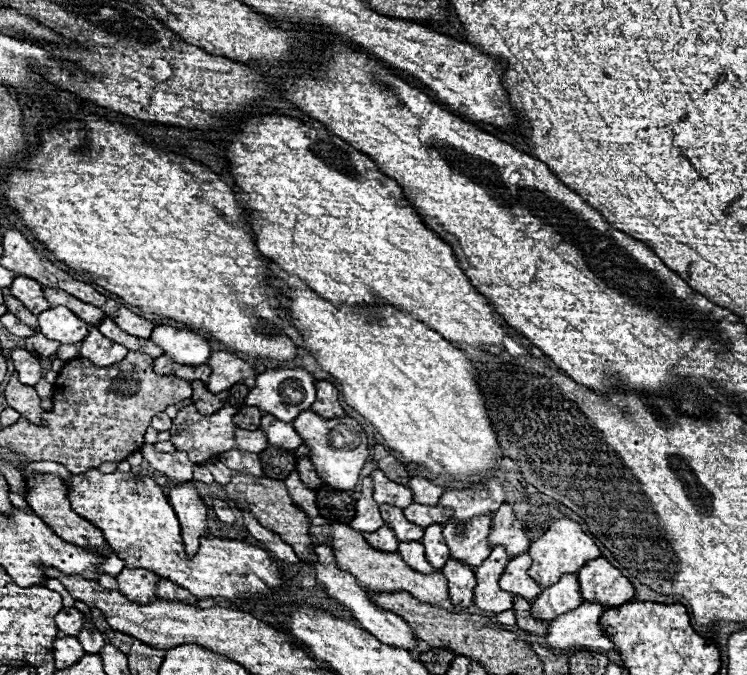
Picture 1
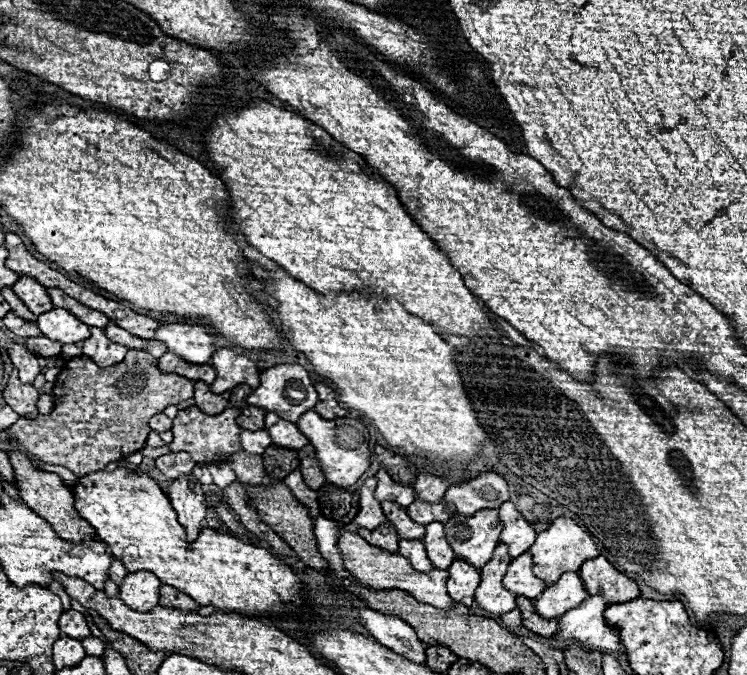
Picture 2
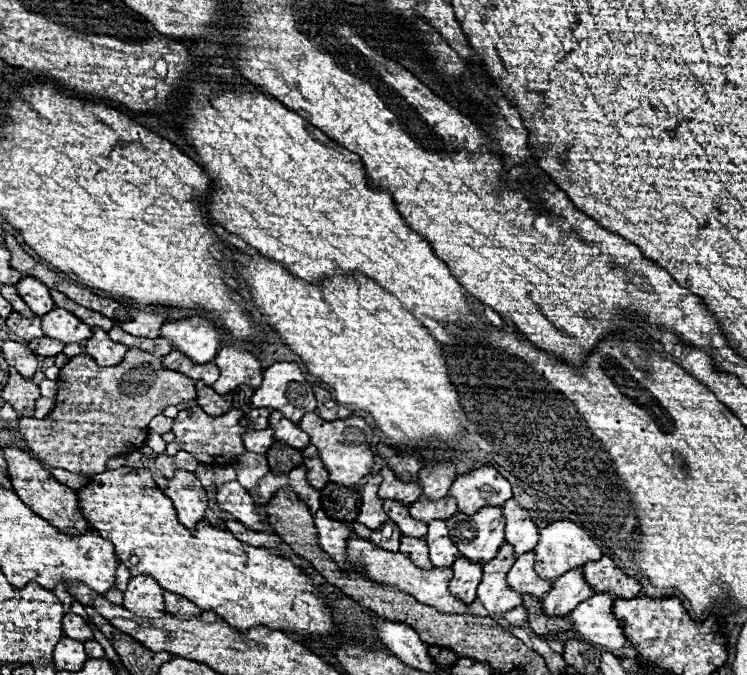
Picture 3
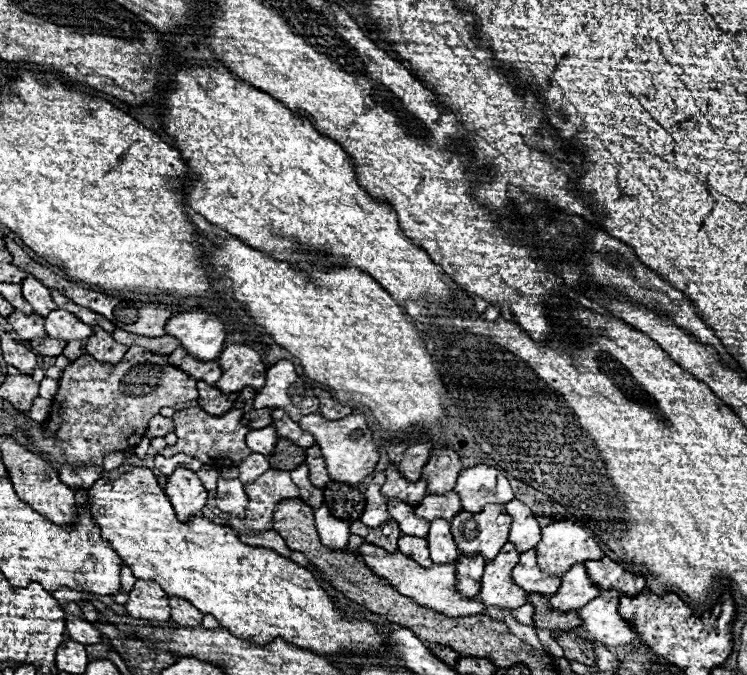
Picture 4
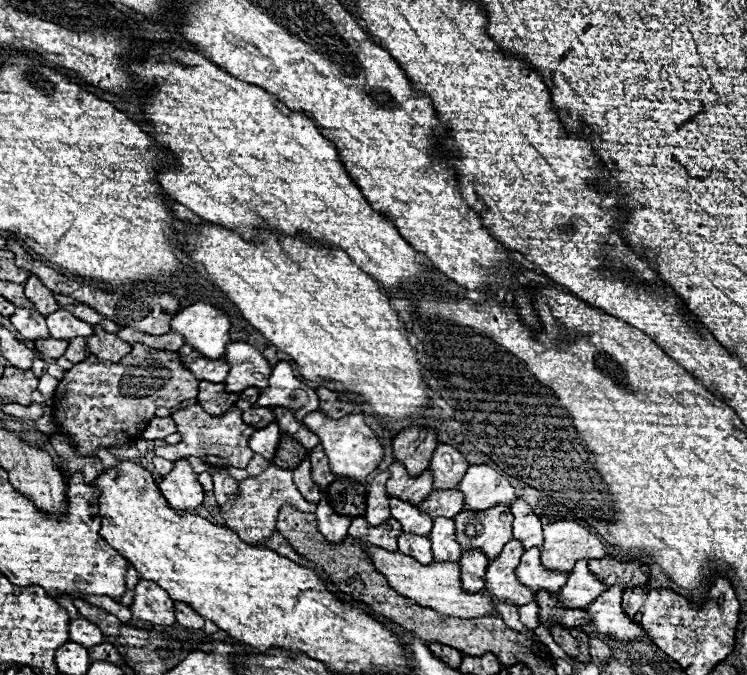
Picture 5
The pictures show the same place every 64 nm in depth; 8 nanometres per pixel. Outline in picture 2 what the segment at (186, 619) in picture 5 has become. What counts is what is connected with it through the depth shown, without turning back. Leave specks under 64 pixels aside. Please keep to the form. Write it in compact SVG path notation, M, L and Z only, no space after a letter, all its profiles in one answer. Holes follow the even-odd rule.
M162 584L162 588L160 588L160 604L164 604L166 608L180 608L186 612L198 612L198 604L190 596L186 596L166 584Z

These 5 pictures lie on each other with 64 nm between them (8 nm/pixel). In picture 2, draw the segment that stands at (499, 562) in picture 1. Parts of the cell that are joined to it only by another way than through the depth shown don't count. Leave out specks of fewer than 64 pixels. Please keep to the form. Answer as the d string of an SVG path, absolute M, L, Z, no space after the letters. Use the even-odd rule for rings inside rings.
M500 544L496 548L492 560L480 568L482 580L476 588L474 600L492 614L504 614L504 612L510 612L516 608L516 594L508 592L502 586L502 578L504 578L504 572L508 570L510 562L512 562L512 558L508 556L508 546Z

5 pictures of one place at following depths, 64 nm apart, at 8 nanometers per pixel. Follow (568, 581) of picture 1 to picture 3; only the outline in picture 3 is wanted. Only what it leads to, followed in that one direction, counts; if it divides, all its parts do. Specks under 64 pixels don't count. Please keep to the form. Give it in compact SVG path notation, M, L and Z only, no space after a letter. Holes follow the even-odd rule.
M572 568L572 572L560 576L554 582L554 588L544 594L544 612L548 612L548 616L566 616L568 612L572 612L572 608L576 608L576 604L592 598L592 594L596 592L592 592L588 582L584 580L582 568Z

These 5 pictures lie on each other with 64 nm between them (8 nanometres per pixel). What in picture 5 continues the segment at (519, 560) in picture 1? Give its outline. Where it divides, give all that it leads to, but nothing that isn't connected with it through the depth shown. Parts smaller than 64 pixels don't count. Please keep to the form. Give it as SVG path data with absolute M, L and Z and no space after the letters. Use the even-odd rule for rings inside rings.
M530 548L524 552L516 568L516 576L522 584L526 584L532 590L558 592L566 584L570 572L556 572L556 570L544 568L540 560L540 548Z

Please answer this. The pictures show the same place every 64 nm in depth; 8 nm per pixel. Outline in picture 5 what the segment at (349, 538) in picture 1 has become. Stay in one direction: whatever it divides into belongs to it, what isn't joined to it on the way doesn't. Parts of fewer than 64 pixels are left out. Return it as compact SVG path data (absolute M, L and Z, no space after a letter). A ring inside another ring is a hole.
M370 546L368 554L376 566L376 570L388 580L388 584L402 596L414 600L420 606L428 606L444 616L454 618L482 618L494 612L492 596L486 590L468 594L462 590L460 582L460 562L432 562L428 566L412 560L412 556L404 556L402 552L388 552L378 546Z

